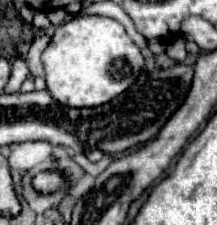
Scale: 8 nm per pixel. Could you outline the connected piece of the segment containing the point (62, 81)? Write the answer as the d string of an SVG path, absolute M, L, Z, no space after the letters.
M80 17L72 19L60 27L56 27L50 45L42 53L42 65L44 65L44 79L46 79L46 91L66 107L98 107L108 101L112 101L116 95L124 93L136 79L136 75L144 67L144 57L136 43L126 35L124 27L108 17Z

